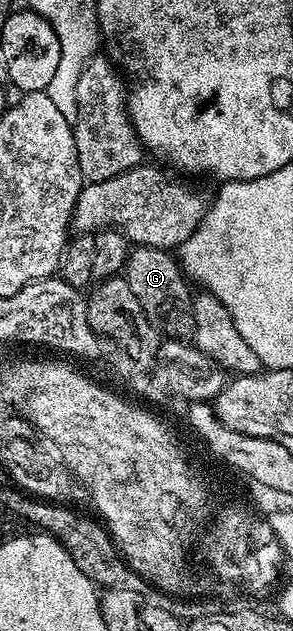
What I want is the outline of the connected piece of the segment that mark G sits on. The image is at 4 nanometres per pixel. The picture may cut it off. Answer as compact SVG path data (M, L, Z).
M133 246L125 262L123 277L131 292L135 292L135 300L139 300L143 316L147 316L166 339L192 339L195 328L194 293L189 290L190 283L185 277L185 271L181 269L180 261L170 251L156 250L150 246Z

